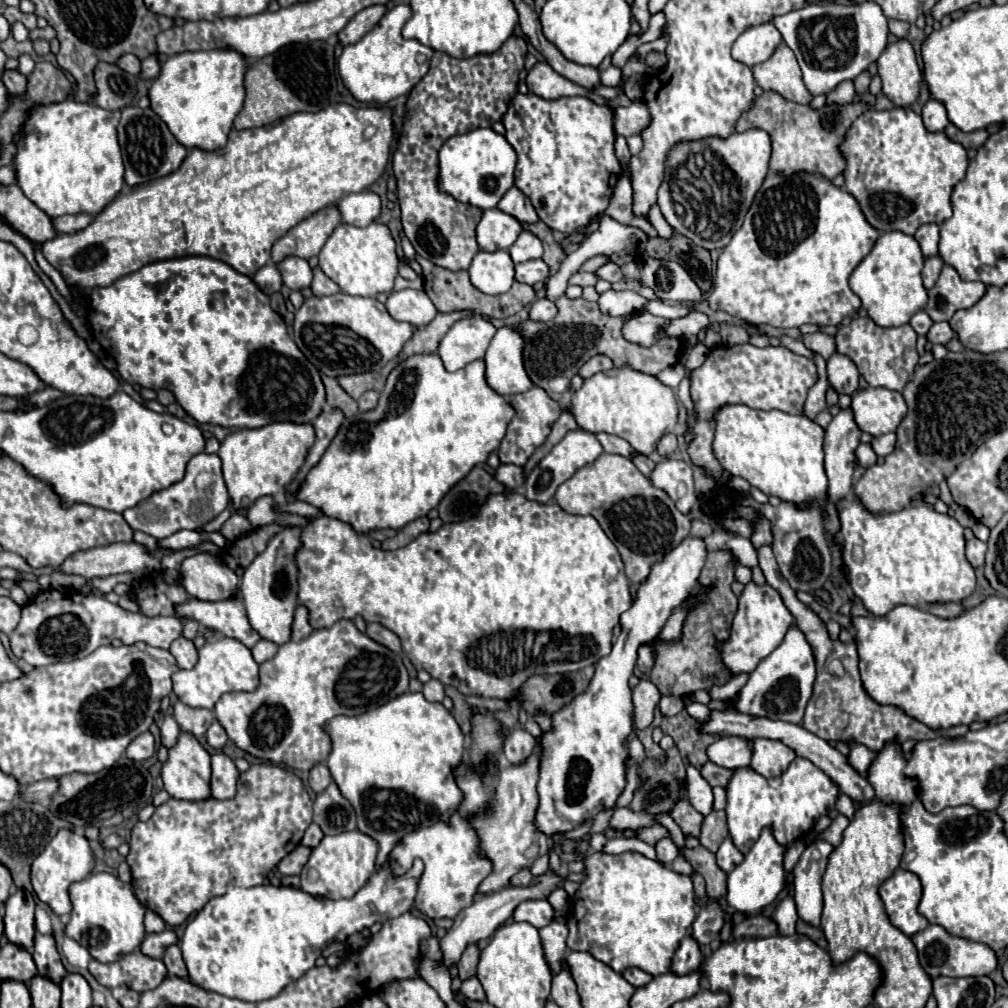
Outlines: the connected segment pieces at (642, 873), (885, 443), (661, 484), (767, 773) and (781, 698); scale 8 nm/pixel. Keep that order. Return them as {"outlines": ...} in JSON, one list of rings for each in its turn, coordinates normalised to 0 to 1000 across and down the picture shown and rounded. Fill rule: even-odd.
{"outlines":[[[[585,845],[579,851],[579,867],[581,871],[567,889],[563,942],[585,944],[609,964],[631,958],[647,968],[661,966],[675,933],[690,911],[685,869],[677,869],[633,845],[613,849]]],[[[875,431],[875,433],[869,433],[865,435],[863,442],[865,446],[871,450],[871,452],[881,452],[885,446],[887,446],[887,440],[889,440],[889,431]]],[[[663,454],[651,460],[651,466],[645,472],[645,478],[651,484],[663,488],[663,492],[671,498],[675,508],[685,508],[685,480],[687,480],[687,460]]],[[[750,732],[746,738],[746,764],[756,768],[758,772],[774,770],[788,752],[788,744],[776,738],[774,734]]],[[[784,621],[776,639],[760,651],[752,663],[744,669],[740,681],[732,687],[728,702],[746,710],[762,710],[766,714],[778,714],[794,718],[802,694],[806,692],[806,679],[810,675],[810,653],[798,627],[792,621]]]]}

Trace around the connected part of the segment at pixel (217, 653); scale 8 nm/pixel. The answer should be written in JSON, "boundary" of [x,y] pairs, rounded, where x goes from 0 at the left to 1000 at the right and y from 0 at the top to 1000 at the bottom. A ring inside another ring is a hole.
{"boundary":[[[220,631],[220,633],[206,635],[196,645],[194,661],[190,665],[177,665],[171,671],[171,679],[173,679],[173,688],[179,692],[179,696],[208,704],[216,696],[216,692],[224,687],[252,687],[258,679],[256,659],[252,657],[248,645],[242,639]]]}

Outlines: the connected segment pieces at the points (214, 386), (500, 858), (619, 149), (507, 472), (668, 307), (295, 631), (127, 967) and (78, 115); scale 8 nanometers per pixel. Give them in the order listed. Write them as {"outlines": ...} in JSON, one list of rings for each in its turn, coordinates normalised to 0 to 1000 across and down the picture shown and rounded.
{"outlines":[[[[183,254],[183,256],[157,258],[157,260],[141,264],[139,268],[135,268],[127,274],[121,274],[119,278],[115,278],[111,282],[111,286],[91,286],[87,317],[89,317],[89,323],[91,323],[97,339],[115,357],[117,371],[121,373],[121,377],[125,377],[127,381],[139,381],[143,385],[151,383],[151,387],[159,387],[159,385],[169,387],[175,393],[177,401],[198,421],[210,419],[210,421],[216,421],[222,425],[258,425],[258,423],[264,423],[268,419],[282,419],[282,417],[302,421],[302,419],[310,419],[319,409],[321,381],[317,377],[317,371],[302,355],[302,351],[296,347],[292,337],[286,333],[280,313],[268,306],[266,294],[262,290],[258,290],[258,286],[254,286],[250,276],[236,272],[232,266],[228,266],[226,262],[222,262],[214,256]]],[[[534,730],[528,750],[524,750],[520,758],[506,758],[504,762],[494,766],[492,788],[490,788],[490,794],[486,796],[486,802],[480,806],[480,810],[468,815],[468,819],[474,823],[474,829],[476,829],[478,847],[486,851],[490,857],[488,867],[476,877],[474,887],[484,887],[484,885],[502,881],[510,867],[514,867],[520,861],[526,861],[530,851],[522,851],[522,843],[528,837],[536,839],[536,847],[542,845],[542,829],[536,827],[530,819],[530,806],[534,800],[532,776],[536,770],[536,750],[538,750],[538,738]]],[[[612,134],[610,138],[609,146],[610,146],[611,154],[615,159],[615,163],[618,167],[618,173],[625,176],[625,172],[623,171],[623,161],[624,161],[623,159],[625,158],[626,153],[624,152],[625,150],[623,148],[621,137]]],[[[496,460],[492,466],[490,466],[490,474],[498,480],[502,480],[504,484],[516,484],[520,480],[520,474],[518,474],[518,464],[512,462],[512,460]]],[[[645,298],[643,302],[643,308],[651,313],[659,313],[659,315],[673,315],[673,313],[679,313],[683,312],[683,304],[677,304],[677,302],[663,302],[663,300],[653,300],[653,298]]],[[[298,601],[294,605],[292,619],[290,619],[290,635],[292,637],[298,637],[298,635],[306,633],[308,629],[310,629],[310,621],[306,619],[306,605],[302,601]]],[[[133,942],[109,956],[89,952],[87,962],[101,978],[125,978],[135,984],[155,980],[167,966],[161,952],[147,950],[139,942]]],[[[73,97],[52,103],[36,103],[36,107],[32,107],[24,119],[20,139],[16,139],[16,155],[12,163],[16,169],[16,183],[50,216],[79,210],[99,210],[99,206],[105,206],[123,185],[123,163],[115,137],[115,125],[117,115],[113,111],[93,103],[75,101]]]]}

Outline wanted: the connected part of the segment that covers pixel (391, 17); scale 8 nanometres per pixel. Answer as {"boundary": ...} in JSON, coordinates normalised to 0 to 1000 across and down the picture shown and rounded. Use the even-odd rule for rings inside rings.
{"boundary":[[[393,4],[385,8],[379,20],[351,46],[343,46],[335,58],[335,71],[341,85],[355,101],[363,103],[383,103],[389,97],[395,97],[407,91],[419,75],[425,71],[425,63],[429,58],[429,48],[399,38],[397,30],[407,18],[407,6]]]}

